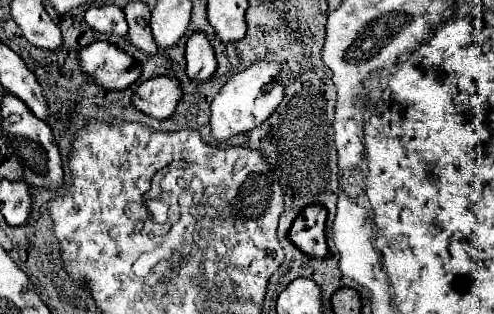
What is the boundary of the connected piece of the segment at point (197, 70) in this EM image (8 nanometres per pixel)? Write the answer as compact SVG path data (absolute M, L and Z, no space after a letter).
M196 32L188 38L186 44L186 74L190 80L194 82L206 82L214 70L216 70L216 58L214 58L214 50L208 44L206 36Z

